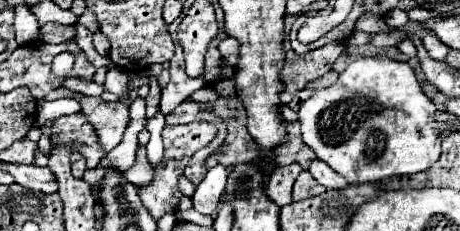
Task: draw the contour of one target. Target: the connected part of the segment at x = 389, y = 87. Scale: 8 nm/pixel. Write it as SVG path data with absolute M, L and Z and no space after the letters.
M357 58L339 80L327 90L317 90L309 100L301 104L299 122L303 142L317 154L319 160L329 164L335 172L347 178L351 184L379 182L391 176L405 176L429 170L441 156L439 130L433 120L437 108L423 94L415 72L409 64L389 58Z

